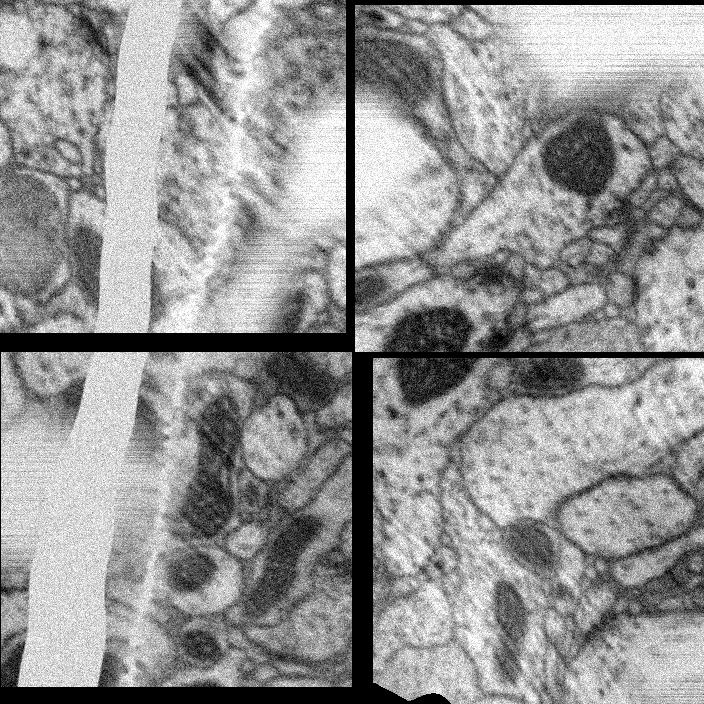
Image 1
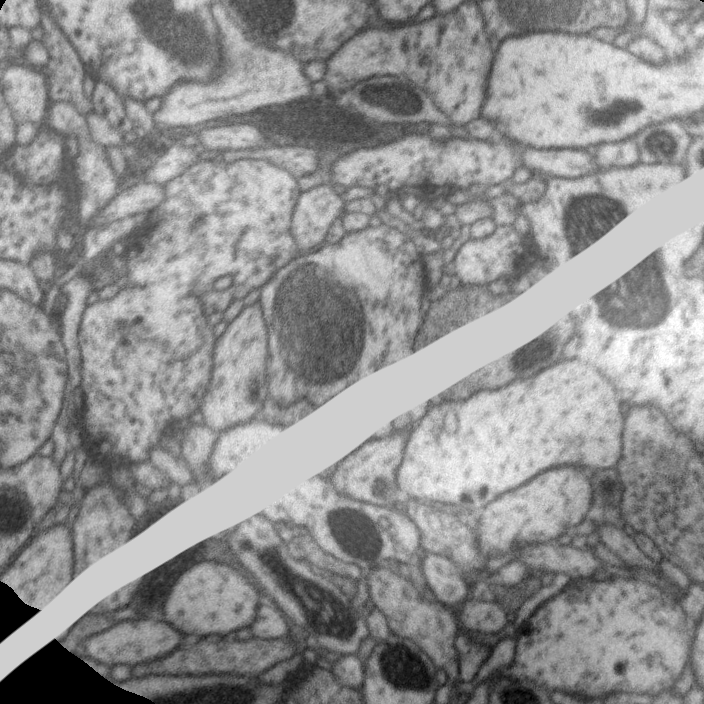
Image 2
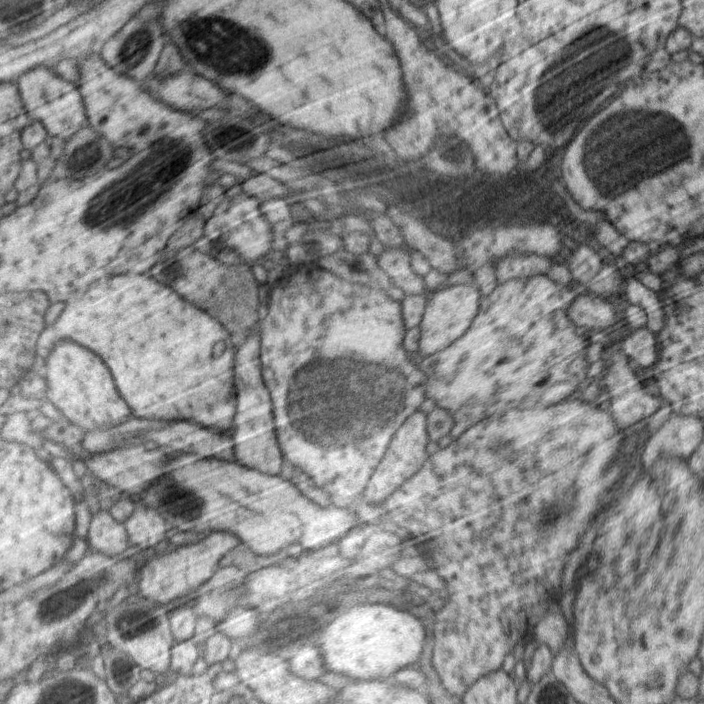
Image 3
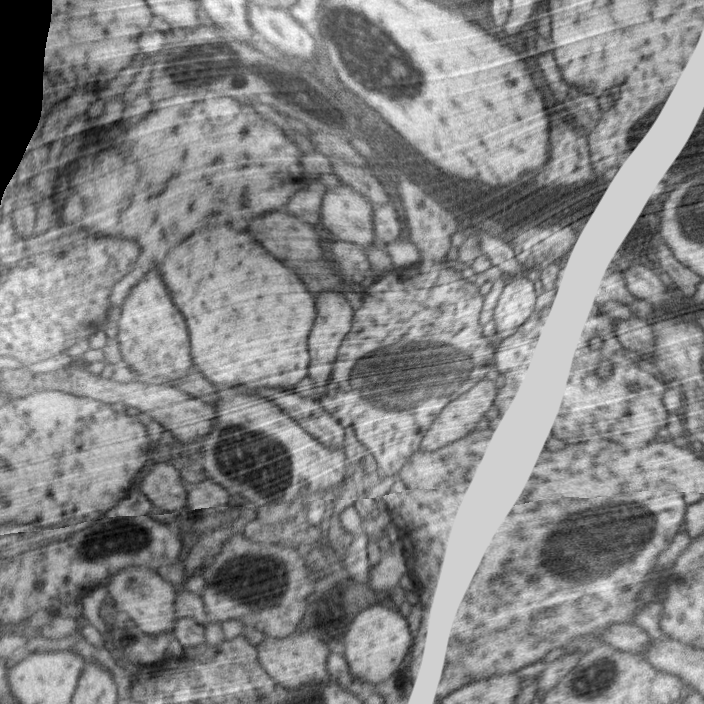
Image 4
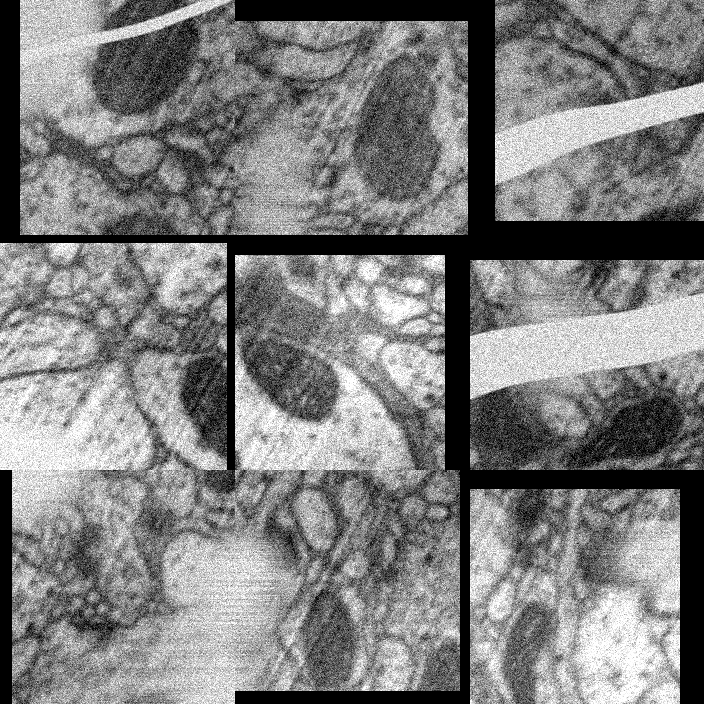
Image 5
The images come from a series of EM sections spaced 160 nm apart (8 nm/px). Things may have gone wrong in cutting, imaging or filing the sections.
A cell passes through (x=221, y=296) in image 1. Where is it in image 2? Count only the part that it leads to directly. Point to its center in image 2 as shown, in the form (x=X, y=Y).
(x=359, y=534)

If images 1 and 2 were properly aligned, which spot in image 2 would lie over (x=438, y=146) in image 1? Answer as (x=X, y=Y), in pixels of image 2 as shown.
(x=514, y=80)

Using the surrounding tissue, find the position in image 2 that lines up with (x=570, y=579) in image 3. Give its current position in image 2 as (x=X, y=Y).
(x=53, y=399)

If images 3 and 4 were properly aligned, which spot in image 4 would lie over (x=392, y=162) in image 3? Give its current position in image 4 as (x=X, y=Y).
(x=492, y=179)

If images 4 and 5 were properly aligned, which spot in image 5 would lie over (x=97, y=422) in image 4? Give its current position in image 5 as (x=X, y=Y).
(x=159, y=267)

